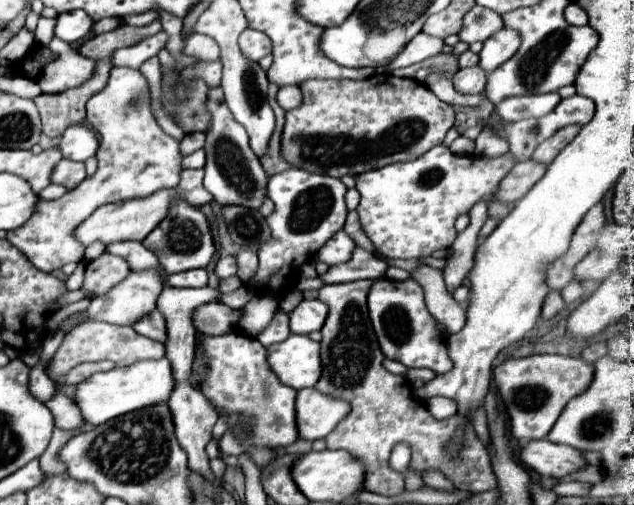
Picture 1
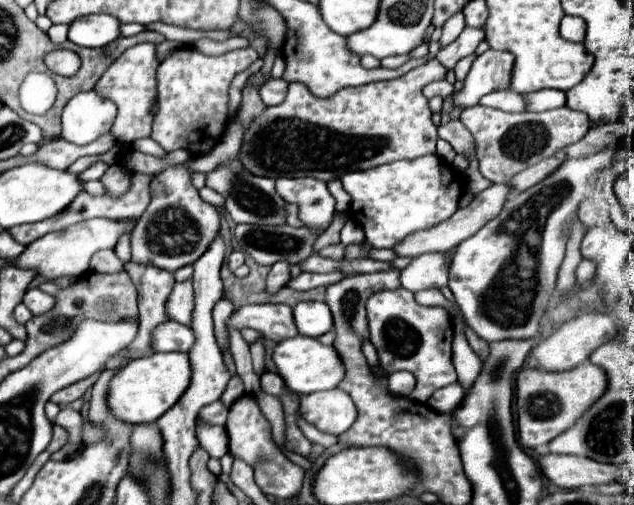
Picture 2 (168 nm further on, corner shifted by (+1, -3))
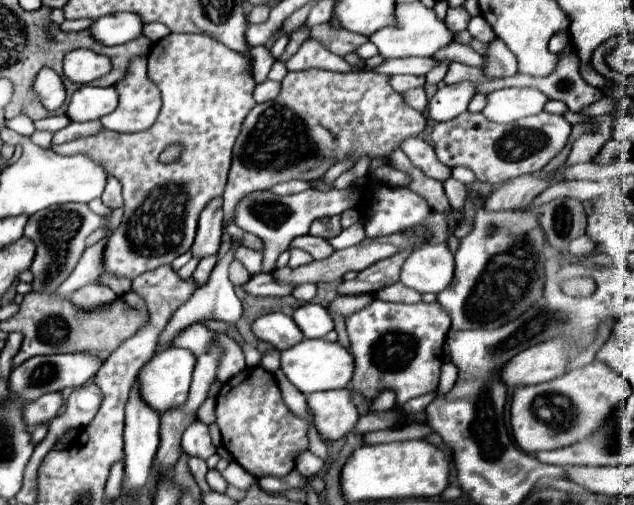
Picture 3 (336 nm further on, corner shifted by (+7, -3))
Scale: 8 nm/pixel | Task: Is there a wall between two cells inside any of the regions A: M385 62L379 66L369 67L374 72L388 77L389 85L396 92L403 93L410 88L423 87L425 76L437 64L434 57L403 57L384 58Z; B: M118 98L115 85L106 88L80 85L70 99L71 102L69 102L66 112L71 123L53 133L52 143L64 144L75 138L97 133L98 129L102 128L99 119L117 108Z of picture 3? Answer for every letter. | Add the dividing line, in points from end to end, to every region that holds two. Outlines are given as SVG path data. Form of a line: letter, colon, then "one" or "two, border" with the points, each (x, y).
A: two, border (424, 76), (391, 74), (388, 77)
B: two, border (98, 120), (89, 119), (87, 121), (71, 122)

